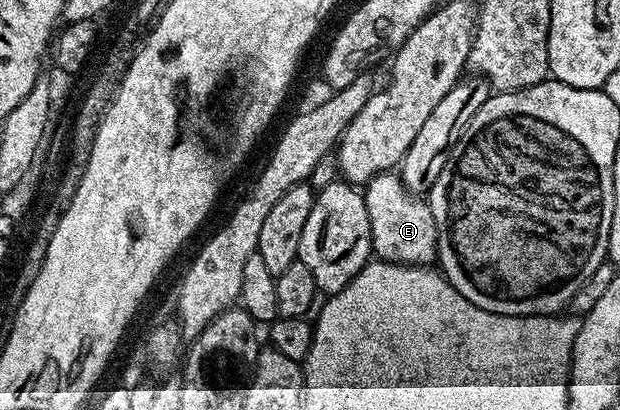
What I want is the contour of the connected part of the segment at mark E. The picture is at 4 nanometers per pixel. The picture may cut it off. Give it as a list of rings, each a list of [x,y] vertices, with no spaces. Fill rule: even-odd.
[[[382,172],[364,185],[363,195],[371,222],[373,256],[386,264],[415,264],[429,266],[437,258],[437,227],[435,214],[428,203],[405,188],[400,175]]]

